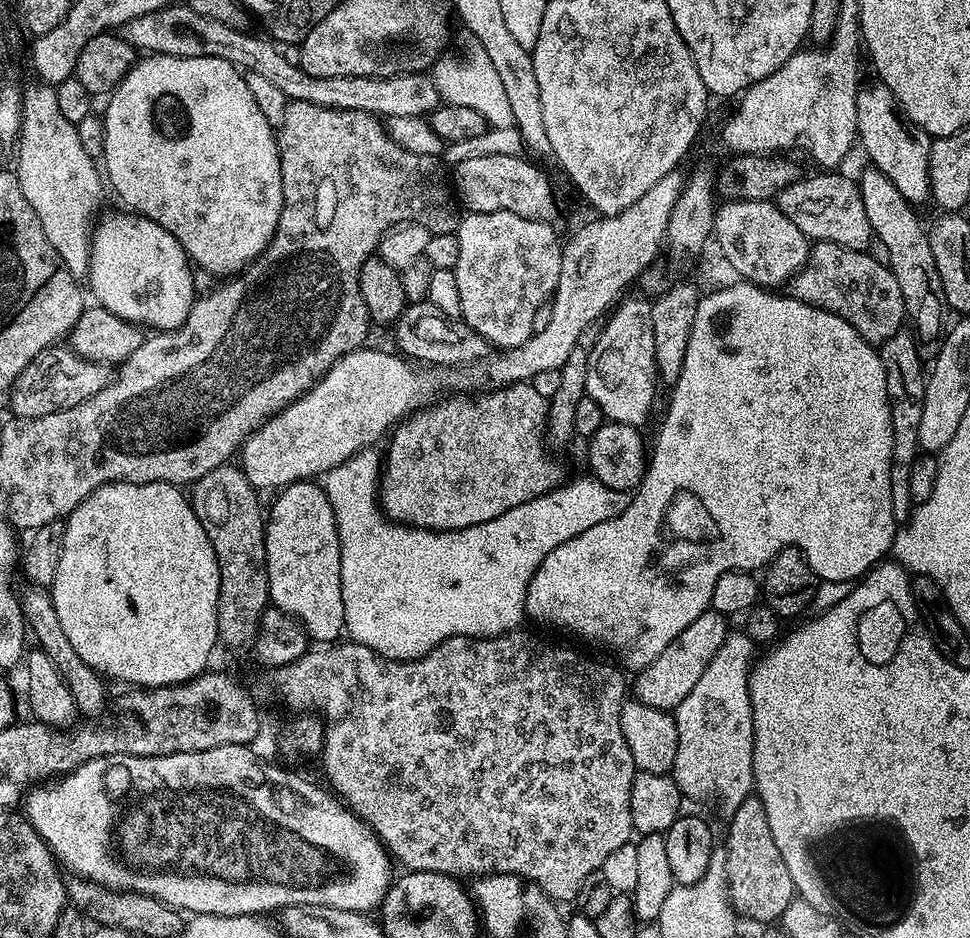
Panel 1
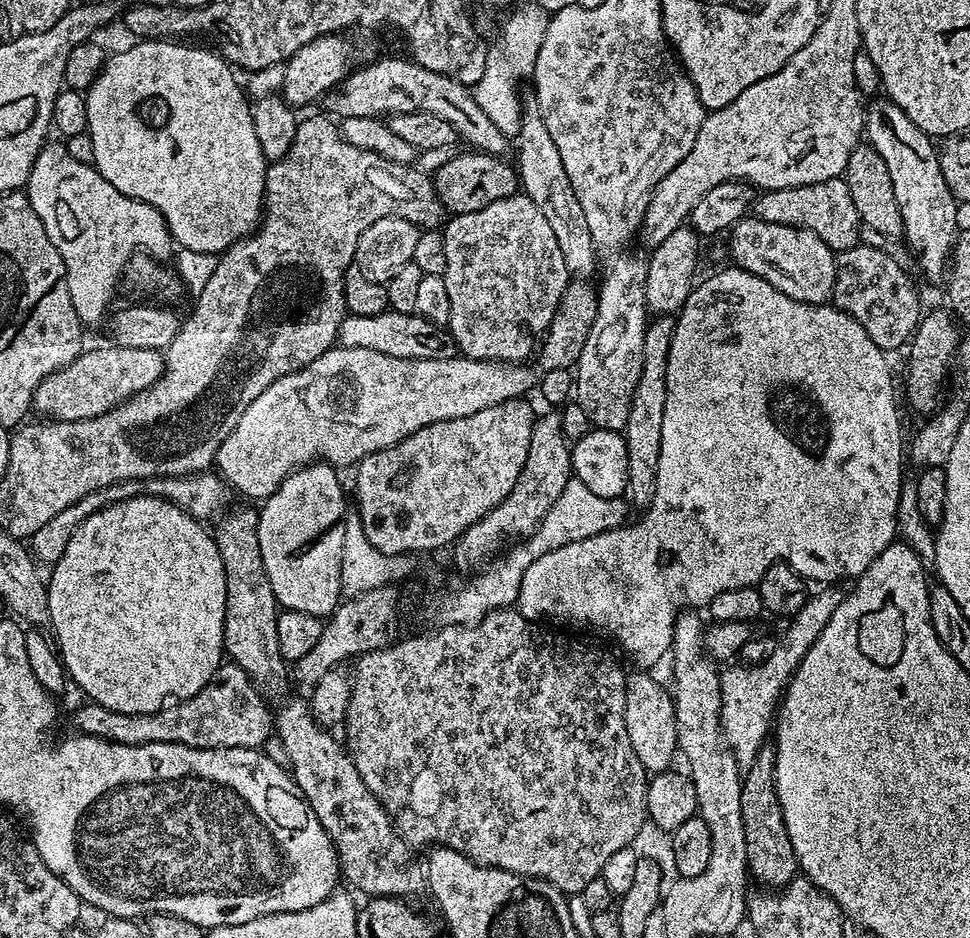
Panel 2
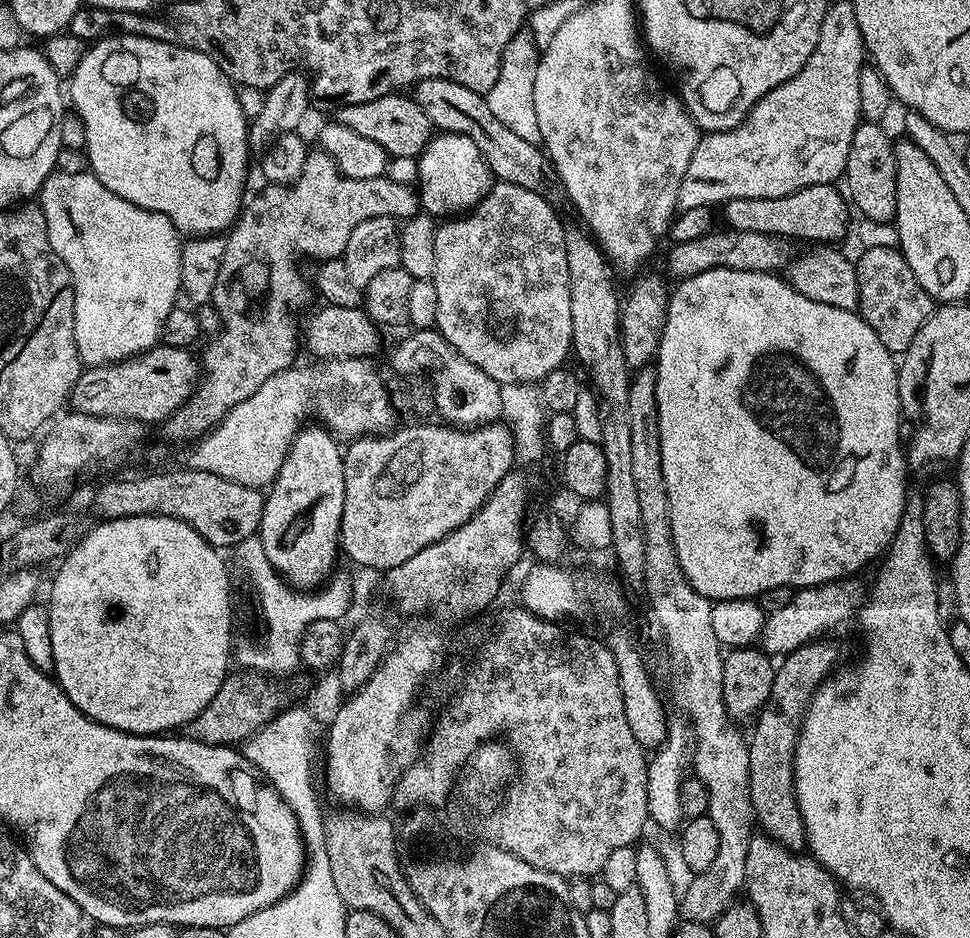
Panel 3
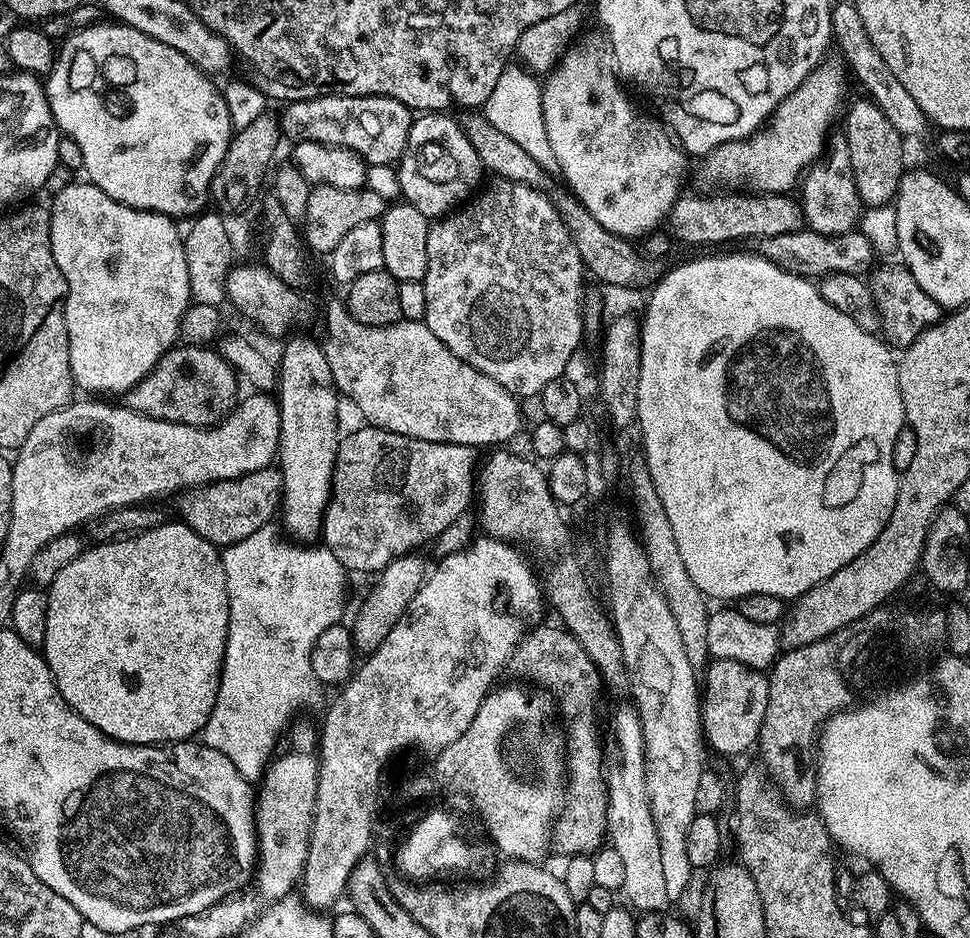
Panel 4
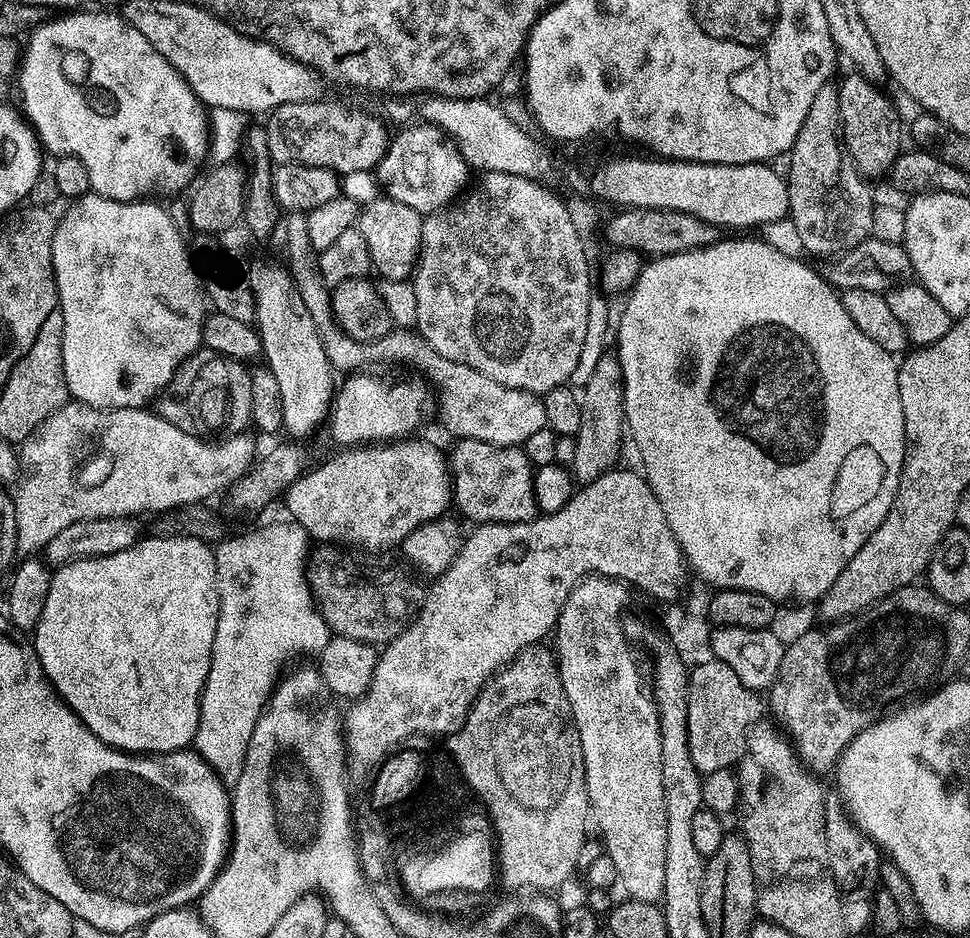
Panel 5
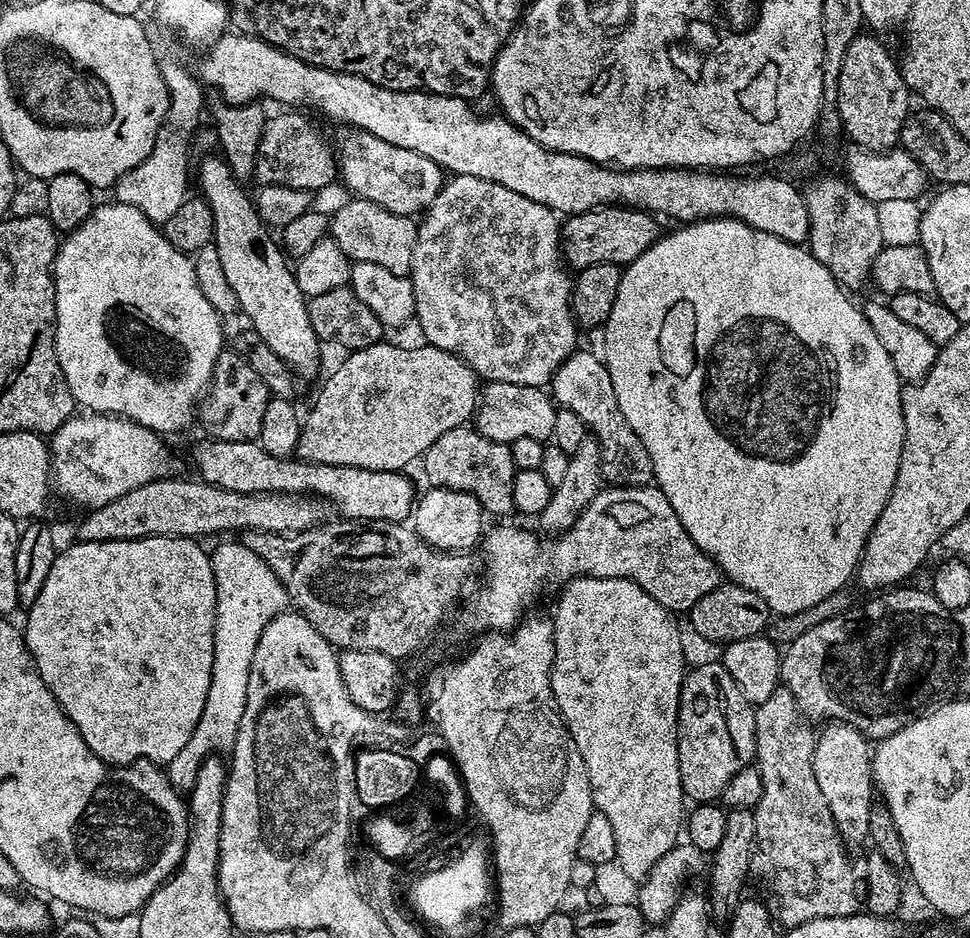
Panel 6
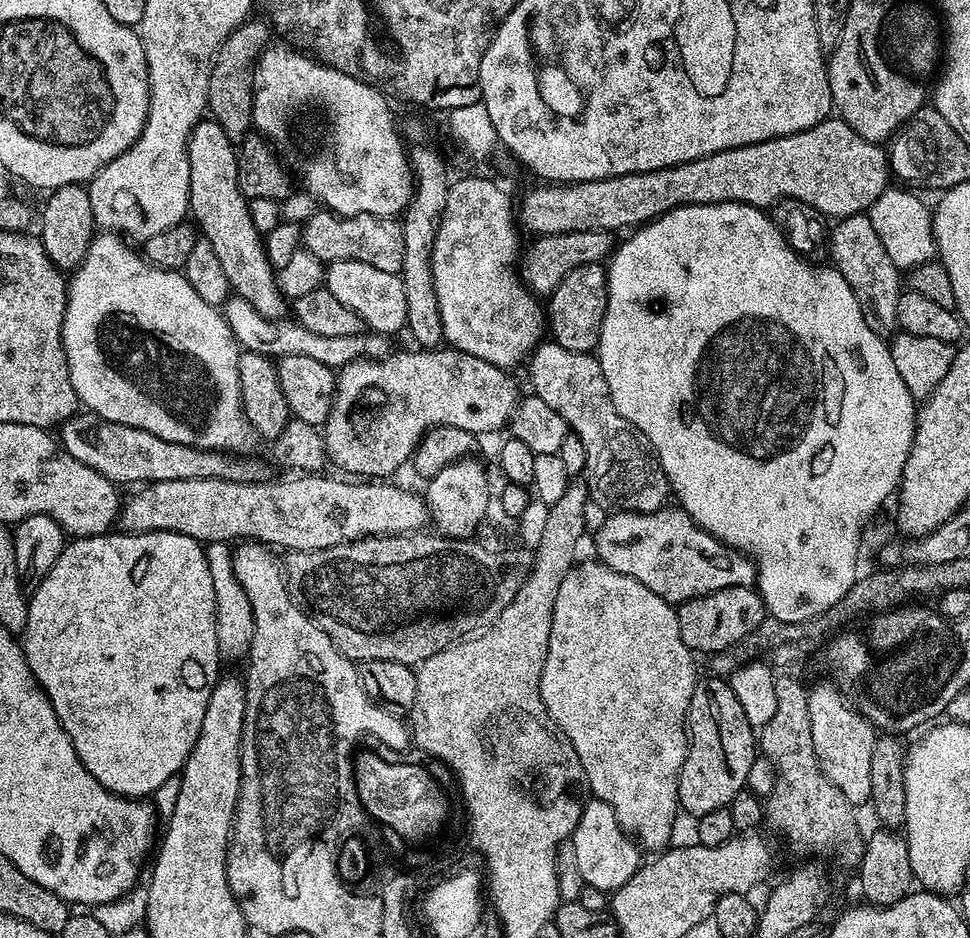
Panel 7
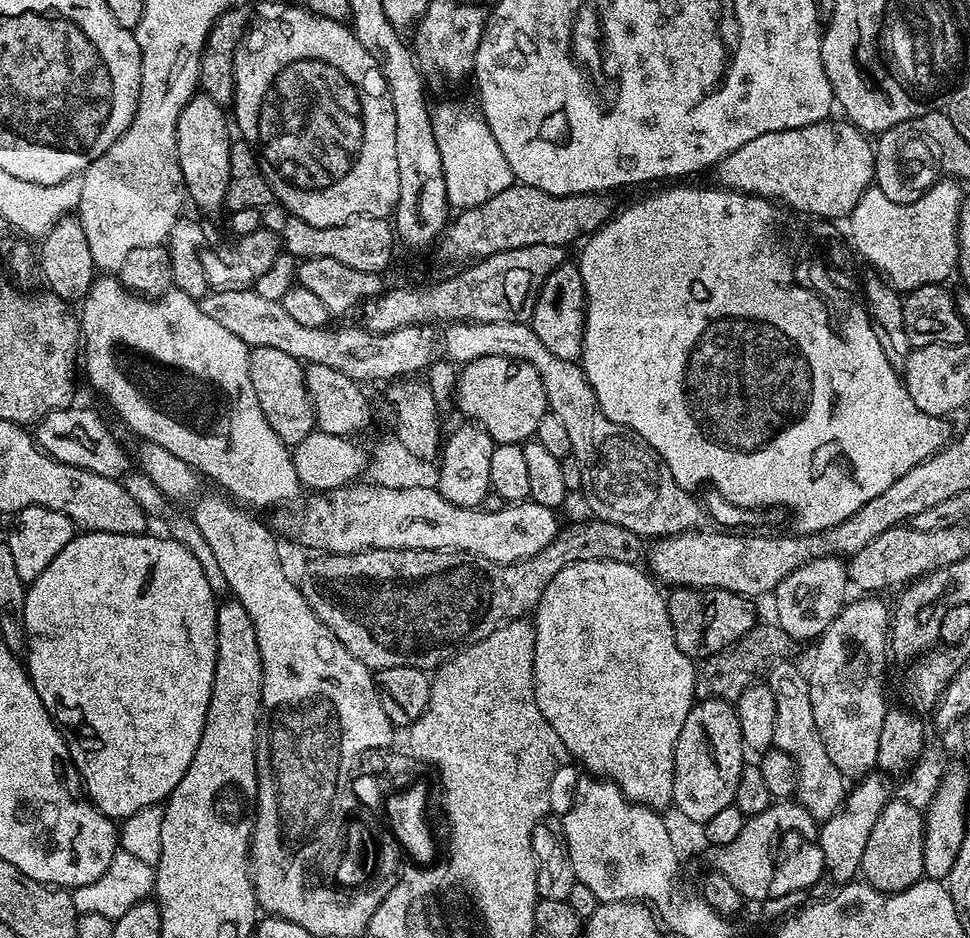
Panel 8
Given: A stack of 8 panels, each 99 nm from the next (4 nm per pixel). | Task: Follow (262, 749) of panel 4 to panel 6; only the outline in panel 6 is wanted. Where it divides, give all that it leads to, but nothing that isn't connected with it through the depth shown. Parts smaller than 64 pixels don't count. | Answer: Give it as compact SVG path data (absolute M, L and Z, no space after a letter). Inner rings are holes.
M232 542L232 544L220 544L217 546L216 549L211 549L210 552L210 559L212 562L212 569L214 570L214 582L216 583L216 629L214 630L214 666L212 667L212 677L210 678L210 690L206 694L206 706L202 710L202 718L198 722L198 726L194 730L194 734L190 738L190 742L186 742L186 746L182 746L182 750L178 750L178 754L169 762L166 766L166 771L168 773L168 778L171 780L172 784L177 788L178 790L188 790L191 789L192 784L196 781L196 775L198 774L198 770L200 769L201 764L209 759L213 754L220 754L216 752L224 752L224 754L231 753L232 747L234 746L234 742L236 741L236 735L238 734L238 726L242 722L242 714L246 710L246 688L248 686L248 683L250 682L250 666L251 663L254 662L254 650L258 650L258 640L262 638L263 631L266 630L266 626L268 623L270 623L271 620L275 616L281 616L282 613L289 611L290 608L290 601L288 599L288 591L282 586L282 582L279 580L279 578L274 574L274 570L270 570L270 566L266 566L266 562L263 560L261 556L258 554L254 554L254 550L246 550L246 546L242 546L239 542Z

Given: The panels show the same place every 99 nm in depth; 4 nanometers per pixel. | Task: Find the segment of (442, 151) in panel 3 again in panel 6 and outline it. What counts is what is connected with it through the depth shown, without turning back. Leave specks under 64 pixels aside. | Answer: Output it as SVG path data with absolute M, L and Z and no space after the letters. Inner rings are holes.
M359 130L345 132L348 133L341 138L340 148L338 144L338 176L353 197L374 202L399 216L410 217L423 213L428 205L434 202L446 179L444 169L414 150L402 150L402 146L390 146L390 142L382 142L382 138L374 138L374 134L369 132Z

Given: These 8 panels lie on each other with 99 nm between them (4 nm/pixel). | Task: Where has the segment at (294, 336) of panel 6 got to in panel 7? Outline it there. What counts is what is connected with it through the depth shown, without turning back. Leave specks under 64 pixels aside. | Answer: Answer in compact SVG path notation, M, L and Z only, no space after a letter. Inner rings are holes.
M205 118L194 126L188 139L188 210L199 235L214 246L214 254L218 254L218 263L226 274L229 289L250 302L266 319L278 320L285 315L286 301L280 293L280 283L276 281L277 269L268 261L264 250L262 234L250 219L249 199L238 186L237 151L237 145L216 120Z

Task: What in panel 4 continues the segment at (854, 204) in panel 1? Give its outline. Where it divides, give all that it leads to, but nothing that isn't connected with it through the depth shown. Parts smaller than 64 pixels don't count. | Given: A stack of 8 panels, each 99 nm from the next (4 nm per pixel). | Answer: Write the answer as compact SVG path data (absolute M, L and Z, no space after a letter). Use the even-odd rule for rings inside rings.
M687 194L681 195L674 202L674 206L668 210L668 219L666 221L667 231L670 233L673 241L679 242L680 240L684 244L693 244L696 248L704 248L700 250L708 250L711 244L728 244L724 246L732 246L735 240L753 240L753 242L759 242L766 238L775 238L778 234L786 234L787 232L798 232L805 227L804 212L801 208L801 201L788 194L752 194L752 197L748 196L687 196Z

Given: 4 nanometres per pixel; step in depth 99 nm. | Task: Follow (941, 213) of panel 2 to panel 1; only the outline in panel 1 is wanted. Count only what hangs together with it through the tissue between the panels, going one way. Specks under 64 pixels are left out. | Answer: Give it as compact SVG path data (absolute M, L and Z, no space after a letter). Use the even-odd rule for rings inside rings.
M864 82L856 89L856 134L859 147L864 147L865 154L872 159L871 167L886 174L886 178L898 186L902 198L911 200L916 206L929 199L928 163L933 137L909 123L894 94L890 94L884 84Z

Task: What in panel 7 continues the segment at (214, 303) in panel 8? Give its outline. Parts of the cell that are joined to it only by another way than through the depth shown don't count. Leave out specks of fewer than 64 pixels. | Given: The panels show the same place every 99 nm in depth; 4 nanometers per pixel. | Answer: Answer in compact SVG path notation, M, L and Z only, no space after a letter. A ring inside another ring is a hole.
M231 295L222 306L224 320L235 334L237 343L247 352L262 353L269 358L279 358L286 354L305 355L315 358L328 368L338 370L355 360L383 359L389 353L387 337L380 333L363 332L345 337L323 337L306 330L301 324L290 318L278 320L266 319L250 302L238 295Z

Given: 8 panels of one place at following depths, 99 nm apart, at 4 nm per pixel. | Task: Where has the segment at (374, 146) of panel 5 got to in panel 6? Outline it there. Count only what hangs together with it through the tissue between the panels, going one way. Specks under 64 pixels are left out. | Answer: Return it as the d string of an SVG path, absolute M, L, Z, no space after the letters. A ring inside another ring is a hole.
M280 110L277 116L269 115L264 122L262 142L258 142L258 158L256 159L255 179L261 185L281 184L291 188L301 188L302 191L313 194L320 187L338 180L338 156L330 145L324 141L324 136L303 116L300 110Z

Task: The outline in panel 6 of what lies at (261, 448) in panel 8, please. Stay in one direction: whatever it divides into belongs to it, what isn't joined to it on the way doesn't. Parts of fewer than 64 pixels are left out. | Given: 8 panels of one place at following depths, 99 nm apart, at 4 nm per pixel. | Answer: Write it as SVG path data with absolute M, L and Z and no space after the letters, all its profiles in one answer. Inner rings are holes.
M111 202L112 204L104 204L93 207L92 212L86 218L86 222L74 229L73 232L67 233L63 237L62 243L59 245L56 260L52 264L52 281L56 284L56 353L58 354L58 362L62 366L62 374L66 378L66 386L70 386L70 394L75 398L77 405L81 409L87 410L89 413L105 413L109 416L124 417L128 420L135 420L144 427L159 433L167 434L166 432L180 432L183 428L188 428L192 424L192 419L197 419L198 404L196 408L196 399L205 395L206 389L213 383L214 373L216 371L216 363L220 357L221 352L225 351L226 344L224 344L224 328L220 325L222 320L221 313L214 310L214 306L210 306L210 302L206 302L205 296L202 294L202 289L198 286L198 278L194 274L194 266L192 265L193 257L187 252L178 250L172 243L164 236L163 231L157 225L152 223L150 218L146 218L146 214L142 214L142 210L138 210L134 206L126 206L119 202Z

